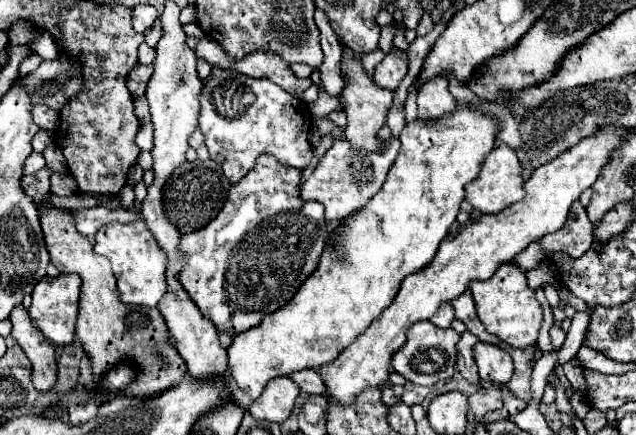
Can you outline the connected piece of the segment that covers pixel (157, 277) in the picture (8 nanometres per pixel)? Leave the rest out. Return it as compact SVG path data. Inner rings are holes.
M143 221L135 223L109 223L101 227L95 235L95 253L103 255L111 261L115 279L117 279L117 291L119 297L125 303L135 303L135 305L147 305L155 307L159 299L167 291L165 283L165 265L167 257L159 249L157 241L153 239L151 231Z

